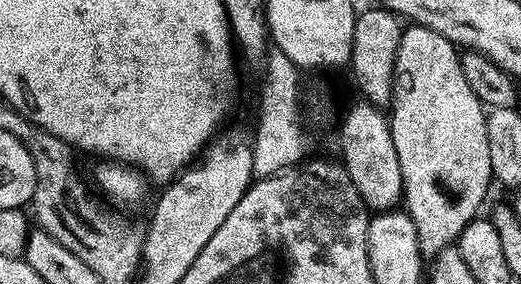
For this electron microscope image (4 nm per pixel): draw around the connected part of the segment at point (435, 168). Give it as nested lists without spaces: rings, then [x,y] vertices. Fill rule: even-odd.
[[[408,25],[401,30],[398,53],[394,57],[390,126],[394,153],[398,153],[398,169],[402,169],[402,203],[406,214],[414,221],[418,249],[428,261],[435,259],[442,249],[453,246],[462,229],[481,214],[480,206],[488,195],[488,186],[494,183],[490,141],[486,141],[486,108],[478,97],[474,97],[474,89],[470,89],[462,74],[460,56],[456,44],[442,37],[442,33]]]

